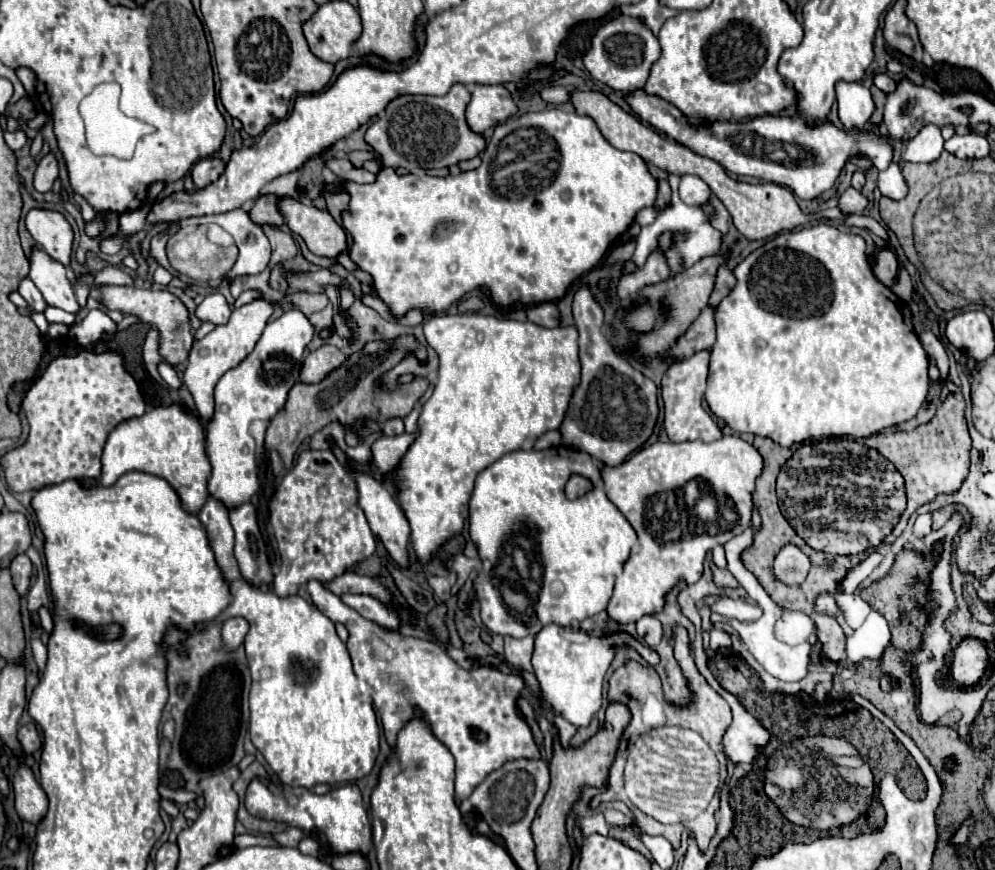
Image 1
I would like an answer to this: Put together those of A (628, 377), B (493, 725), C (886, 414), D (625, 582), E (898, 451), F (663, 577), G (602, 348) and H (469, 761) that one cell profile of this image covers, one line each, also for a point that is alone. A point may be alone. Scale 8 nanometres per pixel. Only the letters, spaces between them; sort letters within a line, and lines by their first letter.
A G
B H
C
D F
E

